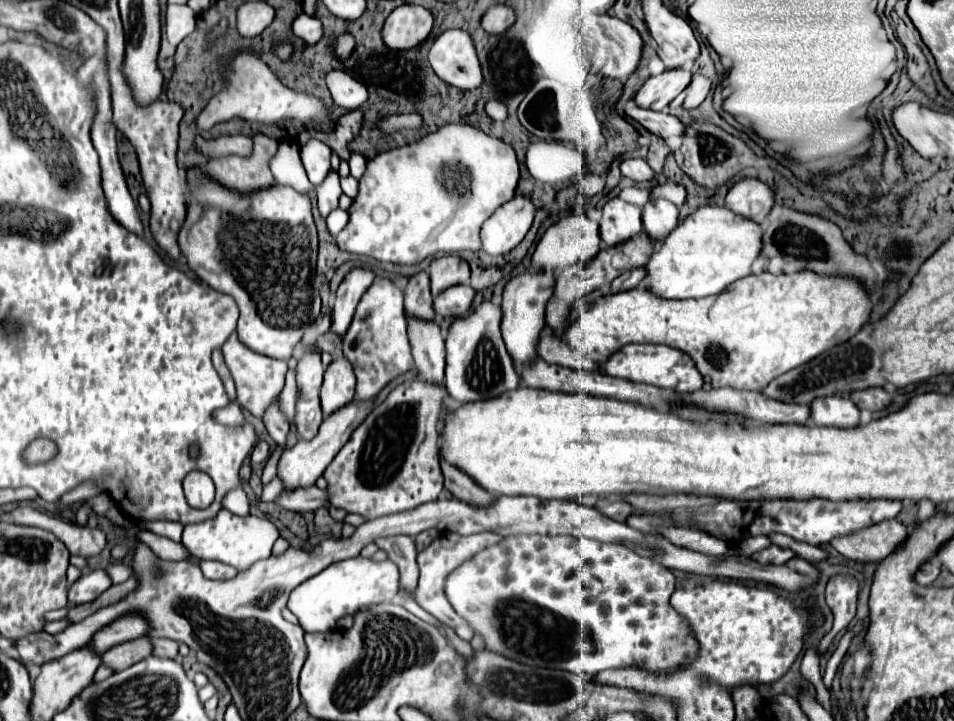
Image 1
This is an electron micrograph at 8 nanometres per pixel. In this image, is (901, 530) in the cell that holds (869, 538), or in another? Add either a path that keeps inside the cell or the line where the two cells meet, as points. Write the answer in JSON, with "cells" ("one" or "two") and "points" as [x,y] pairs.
{"cells":"one","points":[[885,534]]}

